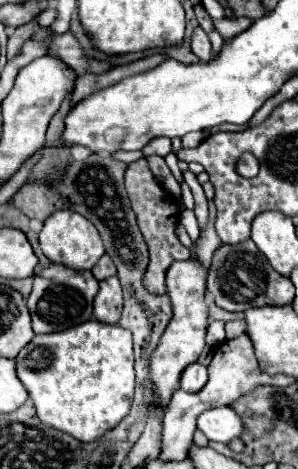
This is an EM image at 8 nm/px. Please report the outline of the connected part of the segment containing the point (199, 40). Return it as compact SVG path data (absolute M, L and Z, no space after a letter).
M198 26L196 30L194 30L194 34L192 34L192 42L190 42L190 48L192 48L192 52L202 60L202 62L206 62L208 58L210 58L210 54L212 54L212 48L210 48L210 40L208 40L208 36L206 36L206 32Z

